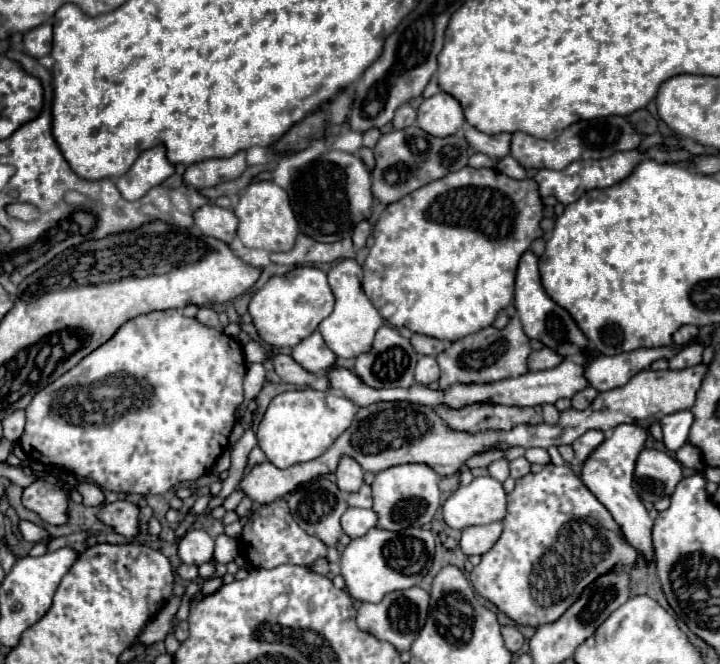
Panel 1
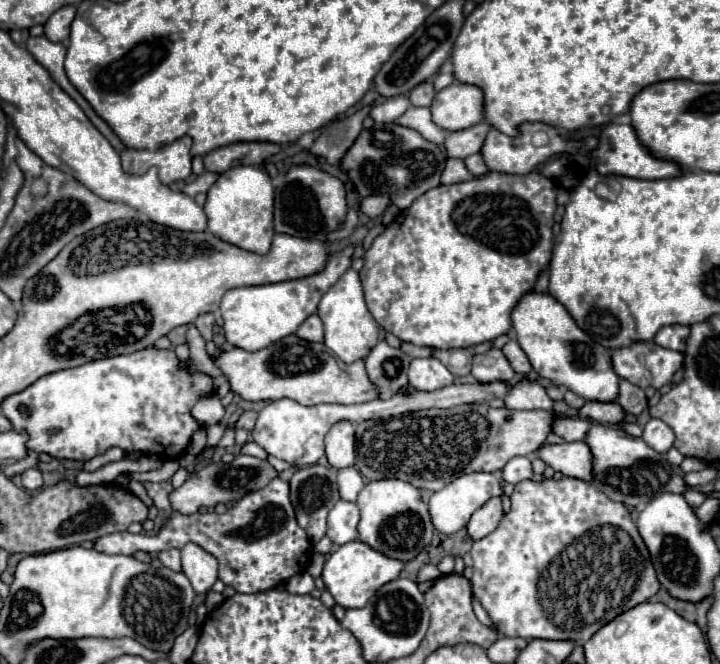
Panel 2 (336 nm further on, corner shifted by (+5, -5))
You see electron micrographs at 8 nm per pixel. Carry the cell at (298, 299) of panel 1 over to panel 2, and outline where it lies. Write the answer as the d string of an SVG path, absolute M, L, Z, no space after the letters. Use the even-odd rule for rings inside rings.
M346 247L344 251L332 255L326 263L326 267L314 275L292 279L292 281L280 281L270 285L254 285L254 287L236 287L230 289L222 297L222 319L224 319L224 333L228 343L234 347L240 347L244 351L256 351L264 349L274 341L280 341L292 333L318 309L320 297L338 281L338 277L350 267L352 247Z

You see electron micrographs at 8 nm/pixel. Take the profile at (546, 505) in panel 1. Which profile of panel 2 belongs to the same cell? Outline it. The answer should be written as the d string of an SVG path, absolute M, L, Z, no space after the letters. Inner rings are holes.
M572 477L540 483L520 481L510 501L512 507L500 525L472 545L472 593L488 611L494 627L506 637L522 637L526 641L574 639L576 643L584 643L602 625L650 599L660 589L648 549L630 511L616 501L608 501L592 483Z

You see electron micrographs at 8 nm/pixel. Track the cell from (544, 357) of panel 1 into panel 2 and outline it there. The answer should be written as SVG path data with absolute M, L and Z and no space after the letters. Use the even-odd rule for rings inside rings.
M512 339L512 341L508 341L506 345L504 345L504 355L506 355L506 359L510 361L510 365L512 365L512 369L518 373L518 375L528 375L530 371L532 371L532 365L530 365L530 361L528 361L528 357L526 357L526 353L520 349L520 345Z

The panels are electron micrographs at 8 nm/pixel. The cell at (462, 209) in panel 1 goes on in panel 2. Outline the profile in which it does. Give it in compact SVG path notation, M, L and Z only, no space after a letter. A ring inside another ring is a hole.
M490 171L484 177L474 177L470 181L452 183L452 185L438 185L436 189L430 189L422 197L418 197L406 211L402 211L372 243L372 247L364 253L364 267L360 271L360 281L366 295L368 311L372 313L374 321L388 333L394 333L400 341L410 341L414 345L426 345L434 349L452 349L452 347L472 347L484 341L494 341L498 335L504 335L510 331L512 321L510 313L518 299L534 289L536 277L540 271L548 265L552 255L552 215L556 211L556 183L546 179L540 173L528 173L528 175L504 175Z

